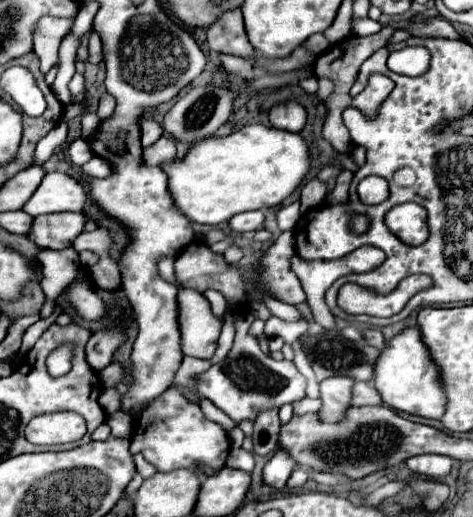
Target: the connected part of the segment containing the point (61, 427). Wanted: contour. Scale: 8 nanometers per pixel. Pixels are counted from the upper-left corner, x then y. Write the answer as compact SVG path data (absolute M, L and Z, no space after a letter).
M72 411L46 413L34 417L26 427L26 439L38 445L70 443L82 439L86 433L86 421Z

